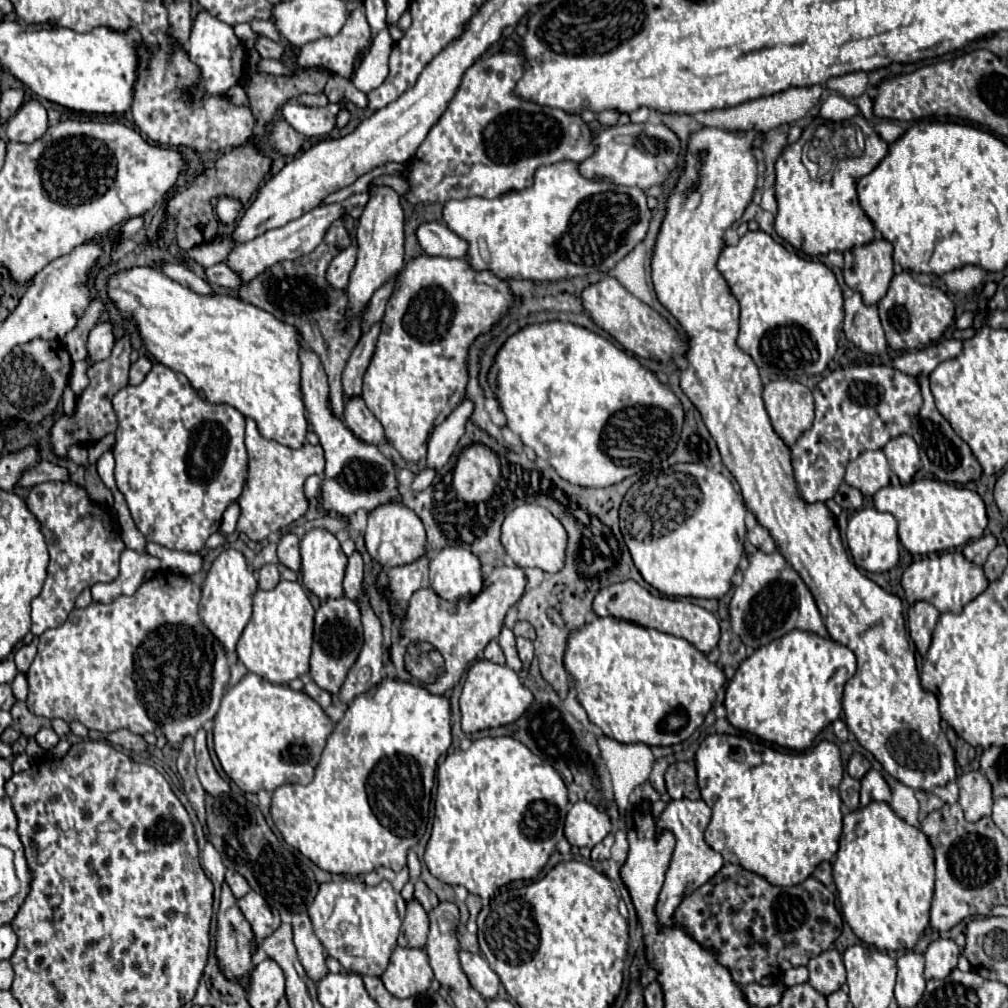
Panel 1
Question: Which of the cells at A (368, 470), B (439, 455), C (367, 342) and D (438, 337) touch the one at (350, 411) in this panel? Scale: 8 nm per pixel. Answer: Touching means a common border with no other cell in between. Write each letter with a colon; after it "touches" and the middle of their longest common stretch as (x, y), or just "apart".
A: touches (356, 435)
B: apart
C: touches (352, 395)
D: touches (374, 416)

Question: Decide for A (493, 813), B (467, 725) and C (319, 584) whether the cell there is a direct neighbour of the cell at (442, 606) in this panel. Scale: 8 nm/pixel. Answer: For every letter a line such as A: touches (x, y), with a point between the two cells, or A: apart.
A: apart
B: touches (469, 666)
C: apart

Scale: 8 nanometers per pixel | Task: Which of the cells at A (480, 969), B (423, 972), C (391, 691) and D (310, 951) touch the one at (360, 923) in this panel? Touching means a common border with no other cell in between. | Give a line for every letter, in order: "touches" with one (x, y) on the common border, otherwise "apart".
A: apart
B: touches (389, 960)
C: touches (347, 876)
D: touches (316, 935)

